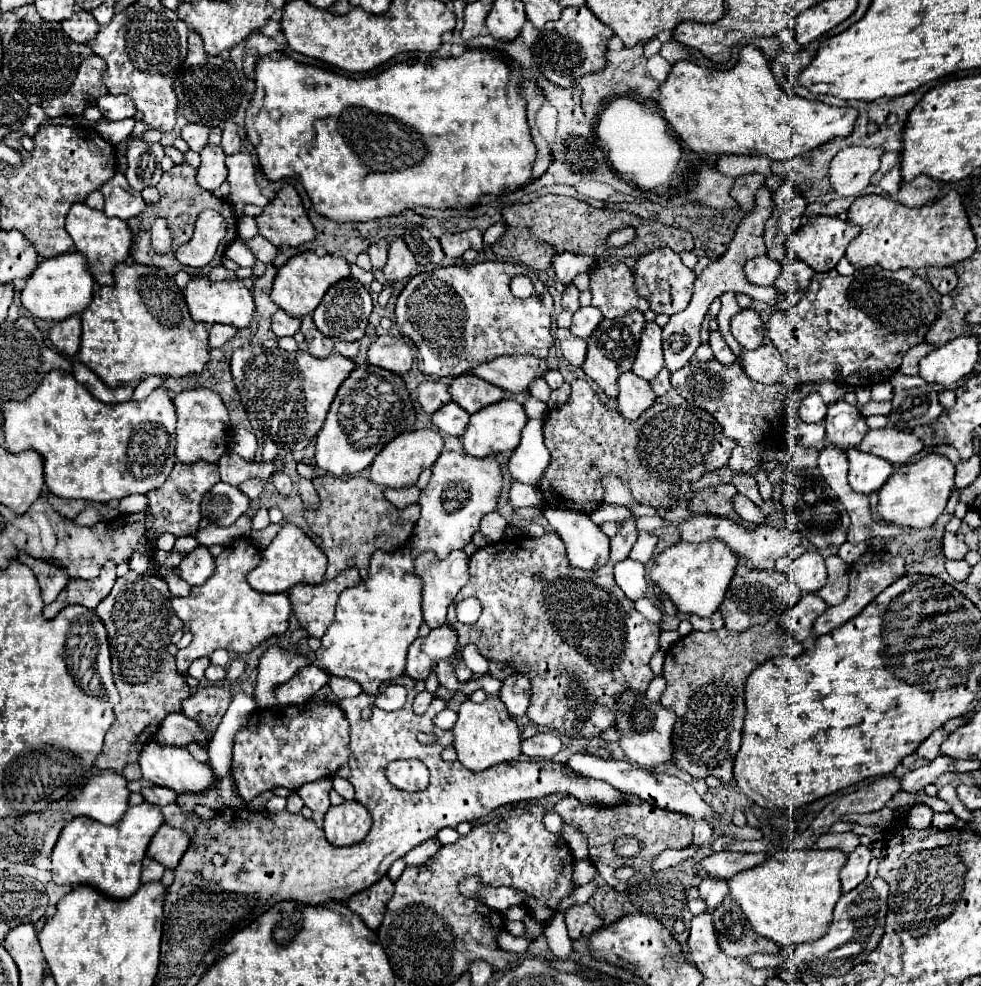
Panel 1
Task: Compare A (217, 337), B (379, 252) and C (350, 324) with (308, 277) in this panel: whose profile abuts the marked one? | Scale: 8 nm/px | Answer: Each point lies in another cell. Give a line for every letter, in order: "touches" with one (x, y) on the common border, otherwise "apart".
A: apart
B: apart
C: touches (326, 291)

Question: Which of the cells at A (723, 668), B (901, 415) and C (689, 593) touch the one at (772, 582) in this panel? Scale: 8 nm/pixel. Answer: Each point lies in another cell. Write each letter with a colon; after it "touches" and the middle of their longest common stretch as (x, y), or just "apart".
A: touches (749, 626)
B: apart
C: touches (728, 585)

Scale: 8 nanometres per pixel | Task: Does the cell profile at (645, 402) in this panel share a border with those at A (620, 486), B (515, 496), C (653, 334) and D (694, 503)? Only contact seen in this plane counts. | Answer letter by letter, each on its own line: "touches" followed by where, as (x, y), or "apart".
A: apart
B: apart
C: touches (639, 376)
D: apart

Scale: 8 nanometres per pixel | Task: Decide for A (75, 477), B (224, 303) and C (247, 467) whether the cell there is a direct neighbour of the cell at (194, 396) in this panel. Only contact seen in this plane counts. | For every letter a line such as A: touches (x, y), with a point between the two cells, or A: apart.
A: touches (175, 428)
B: apart
C: touches (222, 454)

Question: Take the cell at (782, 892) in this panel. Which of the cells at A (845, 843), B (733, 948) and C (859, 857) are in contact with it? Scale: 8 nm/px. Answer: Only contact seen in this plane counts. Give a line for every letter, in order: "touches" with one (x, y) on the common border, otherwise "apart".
A: touches (831, 848)
B: touches (751, 924)
C: touches (839, 874)

